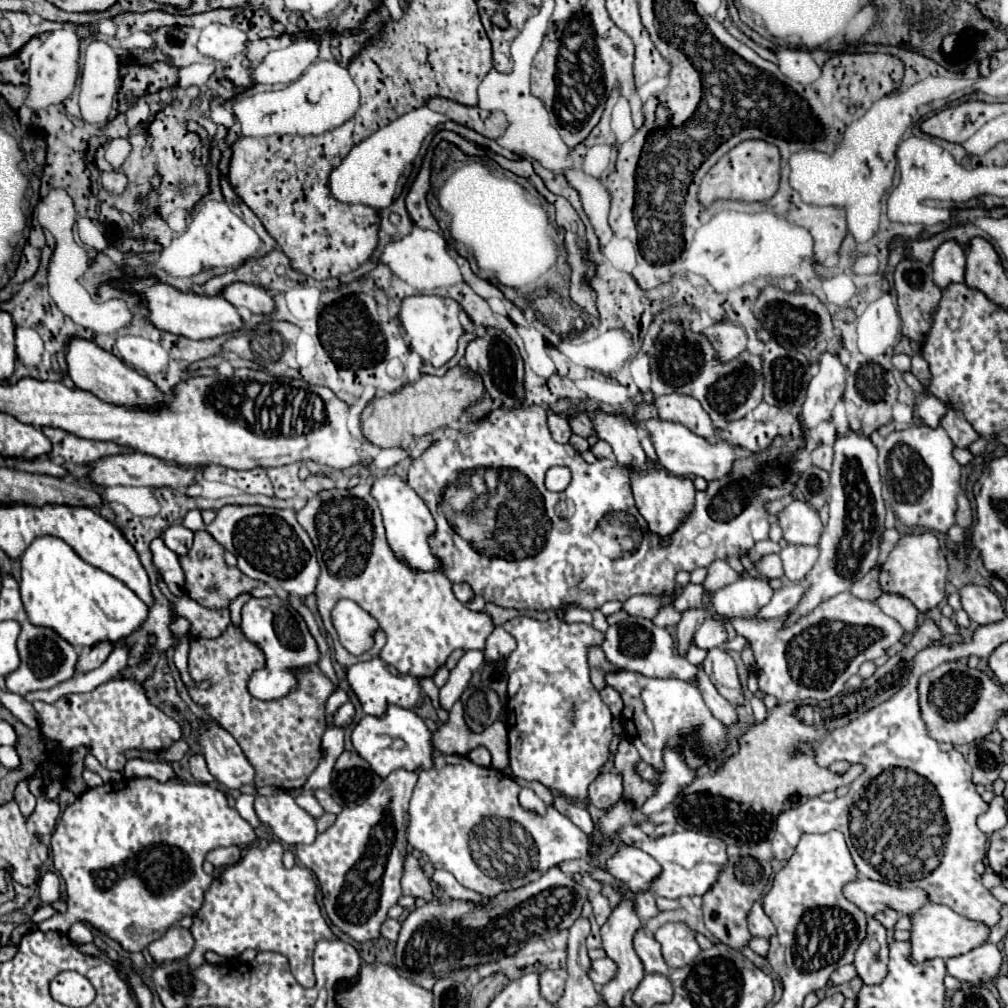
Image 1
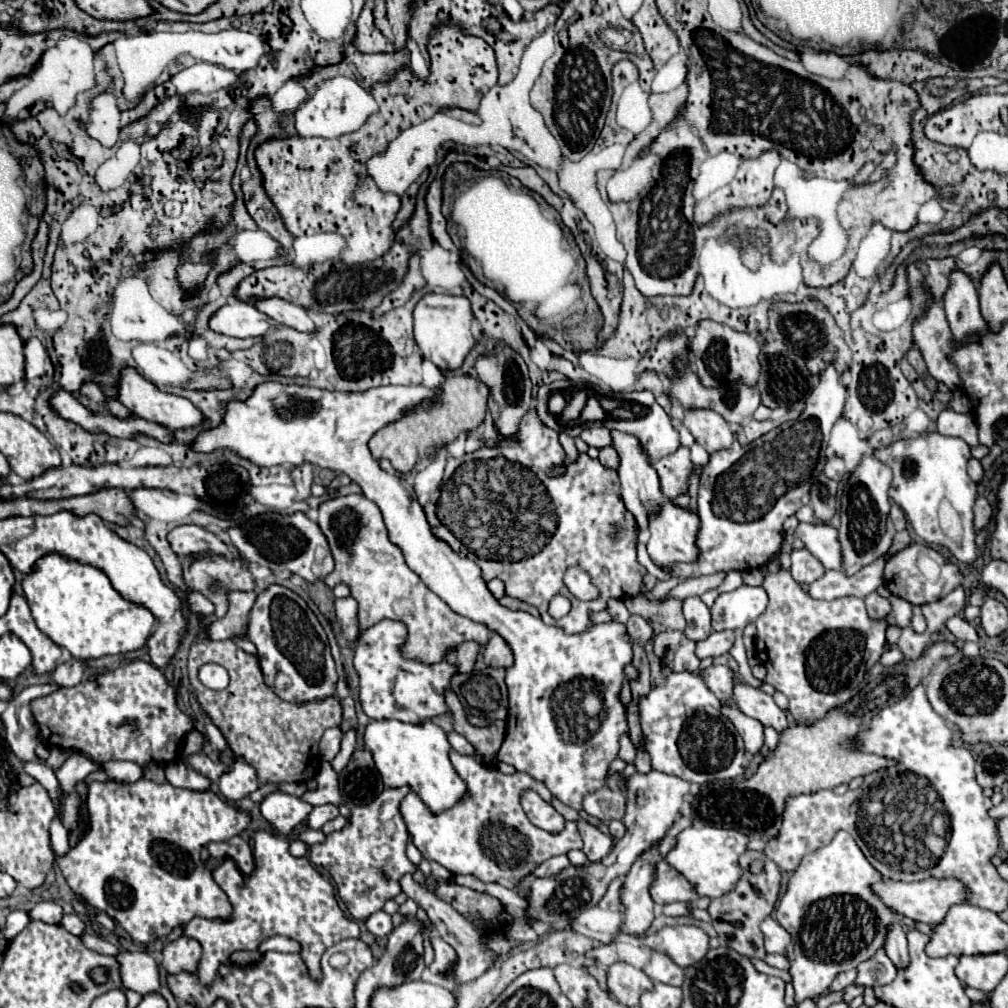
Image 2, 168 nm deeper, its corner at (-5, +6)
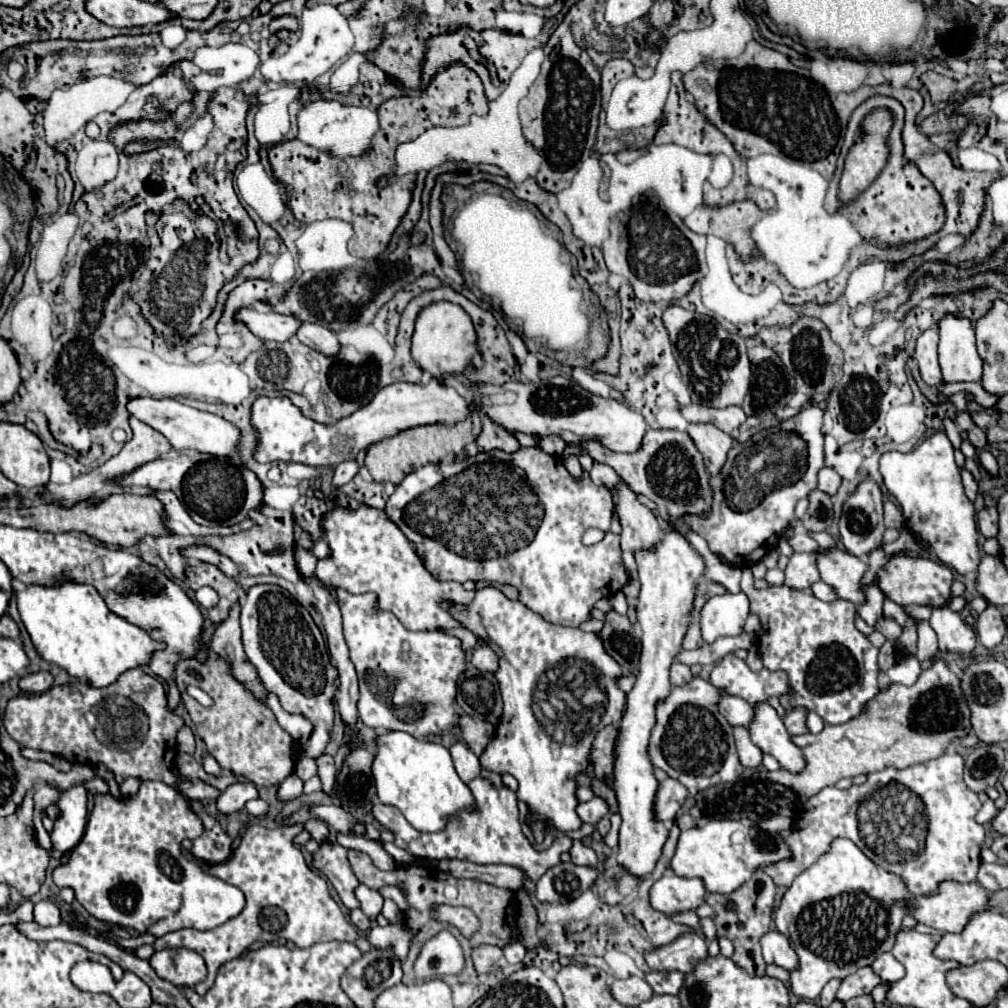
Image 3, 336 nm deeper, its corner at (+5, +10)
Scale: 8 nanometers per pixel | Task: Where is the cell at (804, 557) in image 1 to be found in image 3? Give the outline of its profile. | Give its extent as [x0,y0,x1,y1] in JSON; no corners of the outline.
[786,554,820,590]

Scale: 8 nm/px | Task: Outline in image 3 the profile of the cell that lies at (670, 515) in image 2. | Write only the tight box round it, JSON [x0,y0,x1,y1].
[614,530,704,878]

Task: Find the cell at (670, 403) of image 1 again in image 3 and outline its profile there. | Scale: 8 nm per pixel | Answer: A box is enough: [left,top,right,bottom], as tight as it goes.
[688,424,732,476]

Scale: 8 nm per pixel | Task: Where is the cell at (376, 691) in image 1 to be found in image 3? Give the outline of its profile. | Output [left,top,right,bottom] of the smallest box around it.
[336,590,466,738]

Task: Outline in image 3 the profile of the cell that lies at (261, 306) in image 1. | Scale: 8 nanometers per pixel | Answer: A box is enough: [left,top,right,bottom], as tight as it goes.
[296,322,340,356]

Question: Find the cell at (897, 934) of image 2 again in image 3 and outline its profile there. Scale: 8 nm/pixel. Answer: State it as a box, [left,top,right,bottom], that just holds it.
[872,954,904,982]

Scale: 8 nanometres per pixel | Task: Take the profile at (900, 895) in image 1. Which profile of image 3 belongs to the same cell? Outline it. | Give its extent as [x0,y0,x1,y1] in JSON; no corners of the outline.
[910,882,992,932]

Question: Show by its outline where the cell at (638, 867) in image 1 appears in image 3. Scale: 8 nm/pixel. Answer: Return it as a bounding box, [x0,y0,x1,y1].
[650,872,706,916]

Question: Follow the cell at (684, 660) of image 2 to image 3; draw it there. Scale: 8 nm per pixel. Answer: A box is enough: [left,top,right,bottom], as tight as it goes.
[670,662,692,686]

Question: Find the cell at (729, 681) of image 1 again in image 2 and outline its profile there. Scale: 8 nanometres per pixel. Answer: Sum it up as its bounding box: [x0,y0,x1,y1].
[732,678,788,732]

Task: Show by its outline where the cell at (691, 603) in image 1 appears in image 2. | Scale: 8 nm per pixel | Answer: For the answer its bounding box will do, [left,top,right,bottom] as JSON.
[682,596,712,642]

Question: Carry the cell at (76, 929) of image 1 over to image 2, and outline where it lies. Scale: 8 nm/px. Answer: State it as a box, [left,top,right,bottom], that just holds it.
[60,914,86,936]

